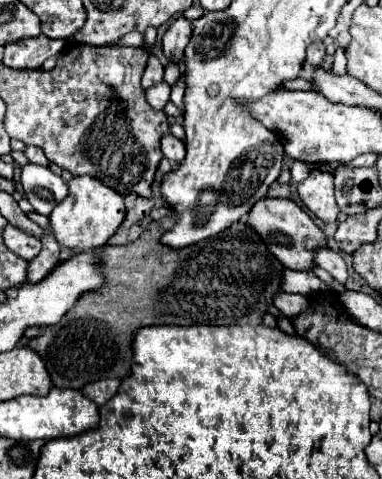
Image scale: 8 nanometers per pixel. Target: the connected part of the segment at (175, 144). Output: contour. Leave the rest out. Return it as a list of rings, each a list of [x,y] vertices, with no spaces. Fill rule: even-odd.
[[[168,133],[162,137],[160,143],[162,143],[160,147],[162,147],[162,153],[166,159],[176,161],[176,163],[180,163],[180,159],[184,159],[184,143],[180,139],[176,139],[174,135]]]

